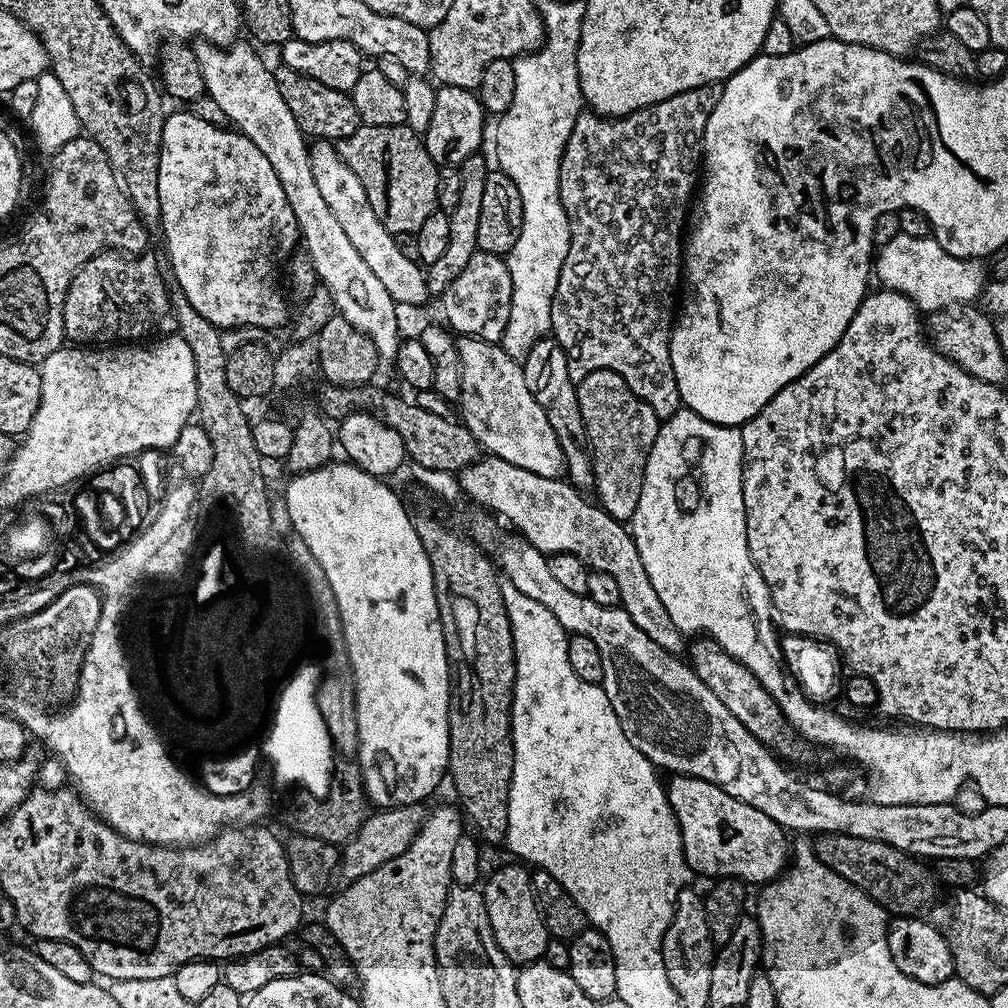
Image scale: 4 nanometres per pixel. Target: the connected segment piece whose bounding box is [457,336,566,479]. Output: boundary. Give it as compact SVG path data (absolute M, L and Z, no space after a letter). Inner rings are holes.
M471 336L459 337L457 344L462 364L462 391L458 401L462 410L460 418L481 449L539 477L559 479L566 470L565 455L542 406L534 400L526 384L523 365L500 344Z

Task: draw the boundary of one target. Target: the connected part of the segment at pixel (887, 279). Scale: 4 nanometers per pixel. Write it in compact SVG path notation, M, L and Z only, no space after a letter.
M931 235L910 238L895 236L878 249L874 256L874 276L885 288L909 296L921 313L937 312L955 304L970 304L984 288L984 268L980 260L954 258Z

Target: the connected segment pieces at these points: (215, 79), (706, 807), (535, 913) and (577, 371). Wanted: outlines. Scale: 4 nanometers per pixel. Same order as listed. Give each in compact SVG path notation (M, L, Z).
M207 42L195 45L198 66L202 66L204 91L218 102L228 124L250 138L250 142L266 154L270 166L274 166L274 174L278 174L278 182L282 190L286 190L286 202L290 202L290 210L294 210L303 247L314 262L319 283L330 290L337 313L374 342L374 350L378 350L381 361L395 361L402 339L396 300L386 294L386 286L382 286L370 271L370 266L362 262L362 254L354 250L342 225L334 219L330 206L326 206L322 193L318 191L318 182L314 182L314 170L310 170L310 148L304 131L298 126L294 114L290 114L290 106L286 106L282 90L278 90L273 69L268 69L263 58L255 52L257 49L248 44L237 42L230 50Z
M673 775L666 787L668 801L678 818L684 857L693 873L700 875L701 872L711 878L735 878L749 885L763 886L789 867L789 837L785 829L762 814L762 810L754 810L754 806L697 776Z
M519 863L516 864L508 864L505 868L498 869L489 878L488 885L486 885L486 880L482 891L497 946L513 965L523 966L543 957L550 937L544 928L544 919L540 916L536 895L532 893L532 878L529 869Z
M717 82L698 86L694 90L686 90L682 94L674 94L674 98L666 98L657 104L631 112L629 116L609 118L599 116L591 110L581 111L574 122L574 130L564 147L560 163L560 201L566 210L566 218L570 226L570 246L566 254L566 262L562 262L562 270L558 278L558 286L552 299L551 335L560 343L566 354L566 366L570 370L570 378L579 382L594 370L614 370L626 378L630 390L638 394L654 410L660 421L669 420L682 406L678 382L674 378L674 366L670 362L670 342L674 327L674 317L678 312L678 289L682 284L682 237L686 232L684 215L688 212L688 199L693 199L694 189L698 184L698 169L702 164L702 143L706 122L718 106L718 98L722 98L723 83Z

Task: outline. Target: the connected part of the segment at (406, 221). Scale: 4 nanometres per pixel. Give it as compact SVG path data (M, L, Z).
M405 123L398 126L370 126L361 124L350 138L339 141L338 151L341 158L358 174L358 182L362 182L362 190L366 190L366 198L370 206L374 206L374 214L392 233L416 233L418 226L430 218L430 214L437 211L436 195L438 194L438 165L432 161L430 154L426 154L423 139L415 130Z

